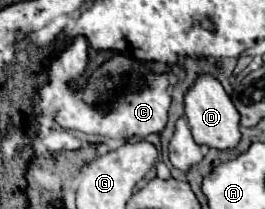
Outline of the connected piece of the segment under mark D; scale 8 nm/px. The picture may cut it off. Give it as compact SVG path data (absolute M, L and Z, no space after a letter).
M198 73L194 85L184 95L184 109L186 109L186 119L196 143L202 143L214 149L230 149L240 141L240 129L238 129L240 115L236 107L232 105L230 97L226 95L222 83L216 79L216 75Z

